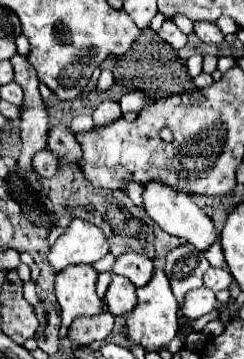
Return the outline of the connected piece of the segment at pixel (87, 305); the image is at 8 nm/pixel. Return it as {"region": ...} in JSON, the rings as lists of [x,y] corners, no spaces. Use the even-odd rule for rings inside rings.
{"region":[[[69,265],[67,269],[57,273],[57,277],[55,277],[55,297],[61,305],[60,339],[67,336],[67,328],[73,323],[73,319],[85,317],[85,315],[95,315],[95,313],[103,311],[101,309],[101,299],[95,293],[95,283],[97,283],[97,271],[91,265]]]}

